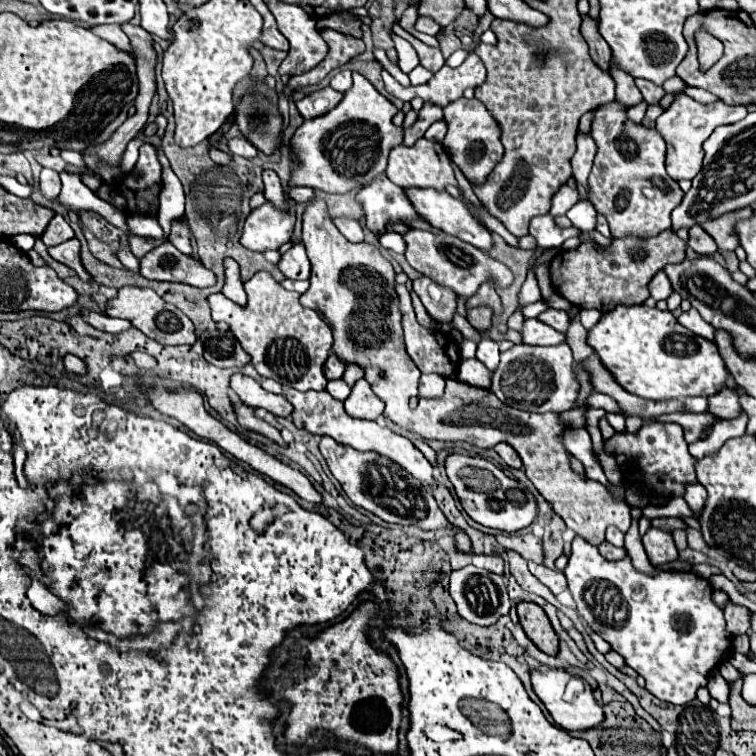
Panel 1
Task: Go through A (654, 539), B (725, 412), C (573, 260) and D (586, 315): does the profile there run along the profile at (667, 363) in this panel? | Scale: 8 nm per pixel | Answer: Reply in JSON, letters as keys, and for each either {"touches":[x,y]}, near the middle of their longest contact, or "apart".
{"A":"apart","B":{"touches":[716,392]},"C":{"touches":[623,304]},"D":{"touches":[596,322]}}

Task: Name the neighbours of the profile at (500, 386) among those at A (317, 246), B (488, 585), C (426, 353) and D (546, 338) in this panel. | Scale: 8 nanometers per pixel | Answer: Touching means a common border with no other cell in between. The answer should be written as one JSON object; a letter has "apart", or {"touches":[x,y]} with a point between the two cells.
{"A":{"touches":[518,408]},"B":"apart","C":"apart","D":{"touches":[543,345]}}

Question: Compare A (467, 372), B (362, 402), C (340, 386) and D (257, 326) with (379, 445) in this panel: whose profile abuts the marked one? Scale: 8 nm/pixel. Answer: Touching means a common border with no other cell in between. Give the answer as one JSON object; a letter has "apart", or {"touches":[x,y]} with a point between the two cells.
{"A":"apart","B":{"touches":[357,417]},"C":{"touches":[333,396]},"D":{"touches":[306,390]}}

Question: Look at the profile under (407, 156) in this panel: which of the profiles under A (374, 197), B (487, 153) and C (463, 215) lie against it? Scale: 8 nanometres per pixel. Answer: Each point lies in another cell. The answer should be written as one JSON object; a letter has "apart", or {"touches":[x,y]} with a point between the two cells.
{"A":{"touches":[393,182]},"B":{"touches":[446,152]},"C":{"touches":[425,188]}}

